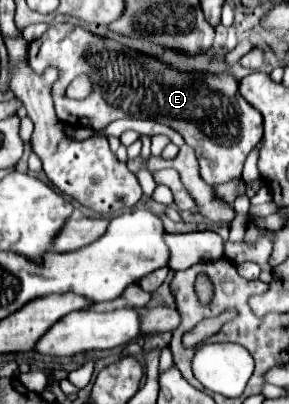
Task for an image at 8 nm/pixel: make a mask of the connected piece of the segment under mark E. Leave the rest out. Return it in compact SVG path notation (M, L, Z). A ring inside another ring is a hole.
M70 22L52 24L44 36L30 42L28 64L32 66L32 70L36 74L42 74L42 68L48 68L48 66L54 66L60 70L60 78L52 86L52 98L54 98L56 116L64 124L68 124L72 128L86 126L92 130L102 130L110 122L120 120L120 118L162 122L162 124L174 128L176 132L180 132L182 138L186 140L186 144L194 148L196 158L200 162L200 176L210 186L240 178L246 156L262 140L262 114L242 98L242 94L238 92L238 80L234 78L232 72L220 72L220 74L178 72L176 68L160 62L158 58L130 50L128 46L124 46L124 50L120 52L120 50L116 50L114 38L98 36L84 26L76 26ZM80 74L86 74L88 78L92 78L92 94L84 100L72 100L66 96L66 88Z

